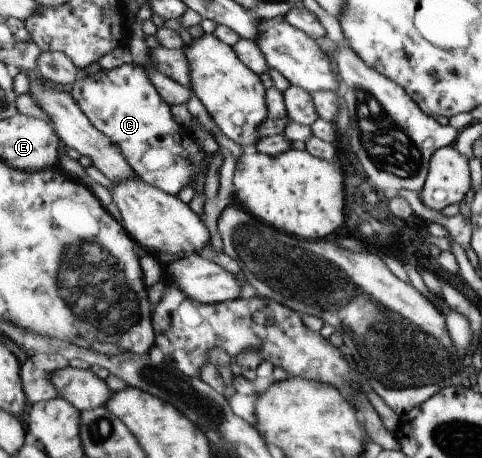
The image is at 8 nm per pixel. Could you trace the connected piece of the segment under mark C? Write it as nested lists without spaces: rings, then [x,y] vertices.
[[[132,62],[113,70],[101,69],[96,74],[79,78],[75,82],[71,94],[76,98],[92,124],[120,148],[133,171],[145,183],[155,185],[156,188],[168,194],[178,195],[187,186],[193,187],[199,174],[204,173],[206,178],[207,173],[210,172],[215,153],[207,154],[201,146],[197,146],[197,142],[195,142],[195,138],[191,138],[190,132],[175,122],[175,118],[171,114],[171,105],[163,100],[141,66]]]

